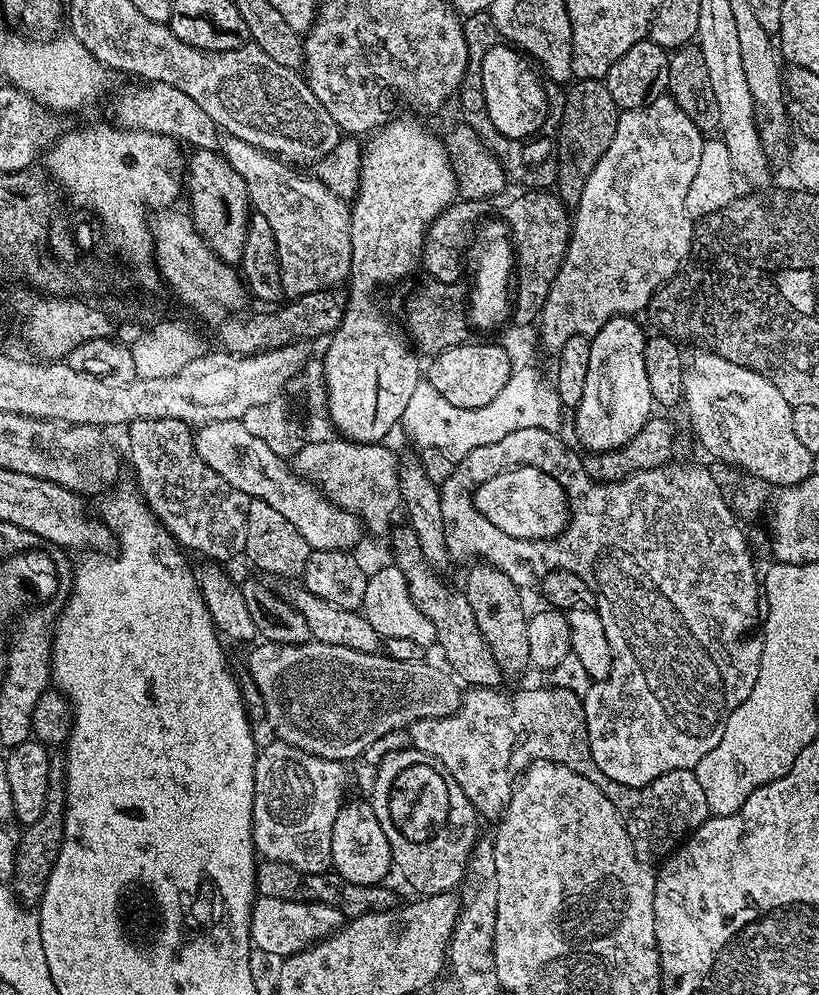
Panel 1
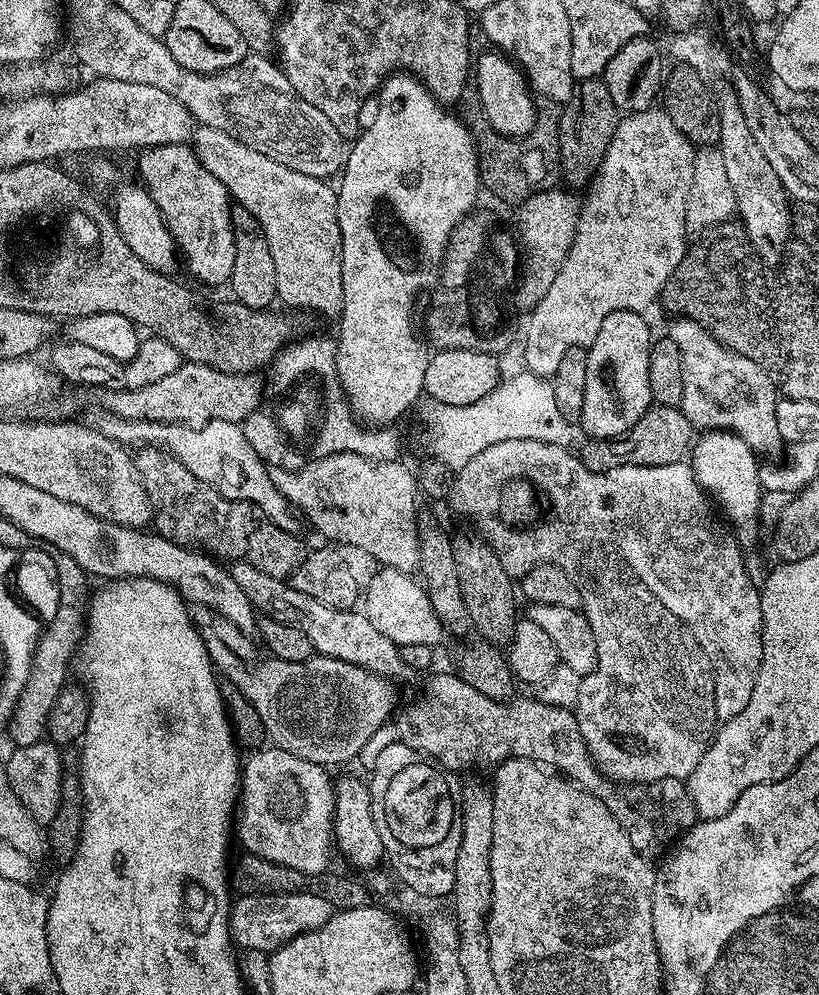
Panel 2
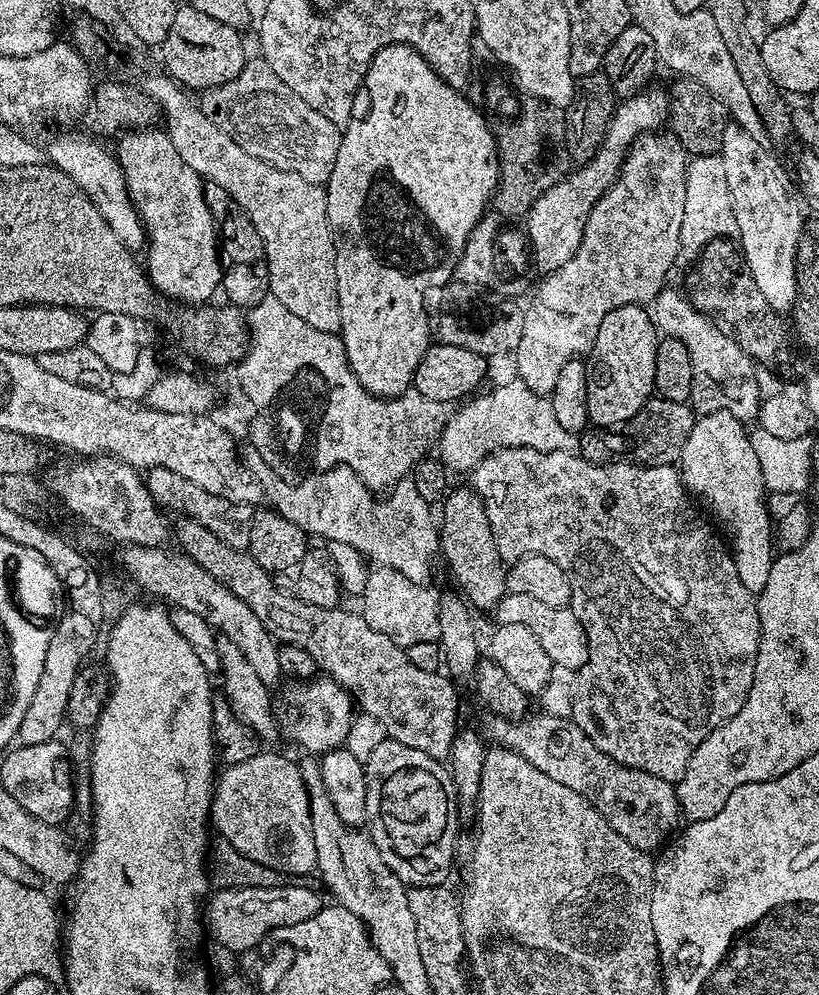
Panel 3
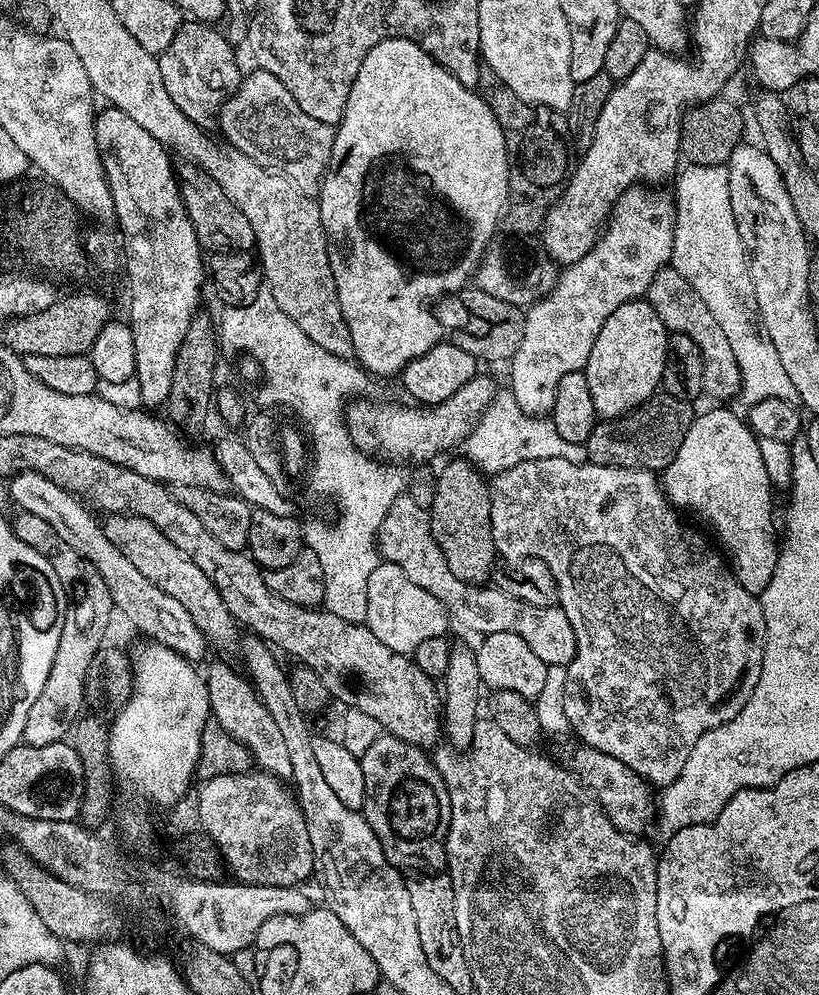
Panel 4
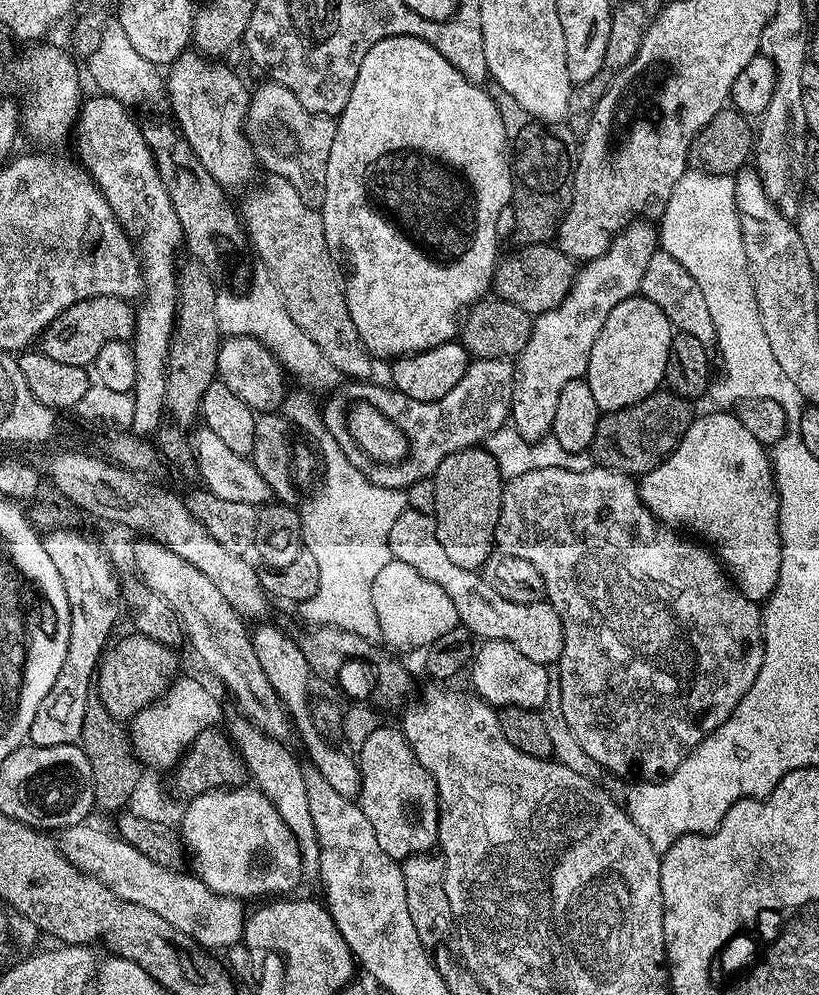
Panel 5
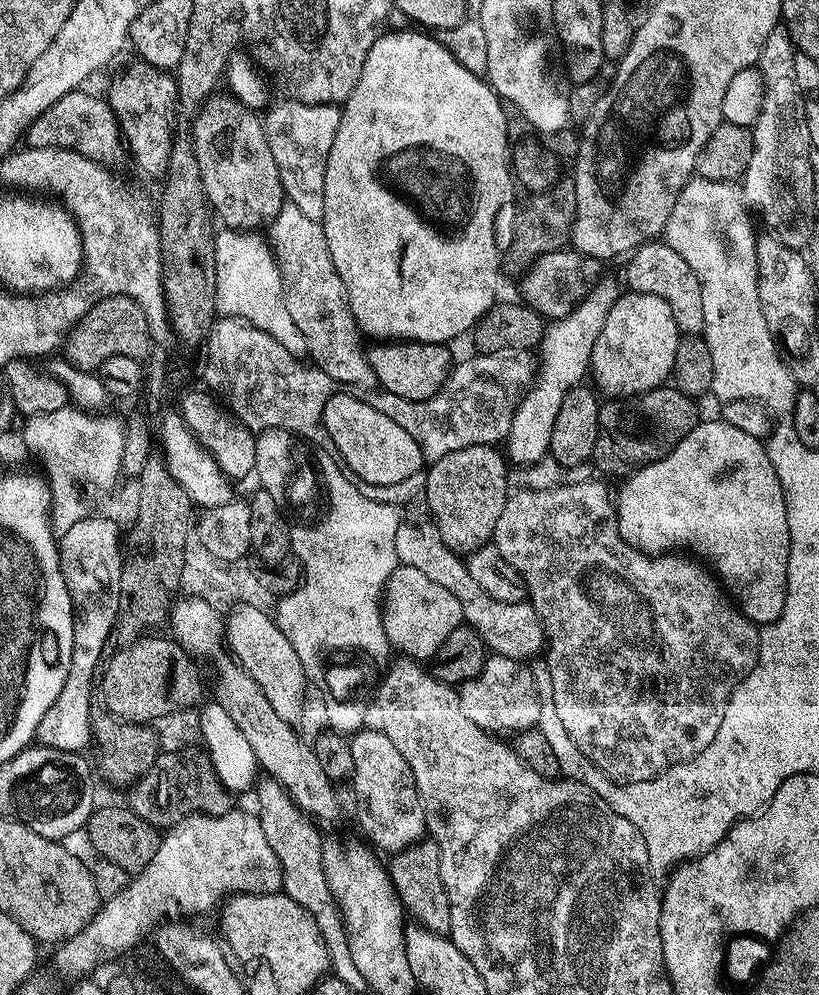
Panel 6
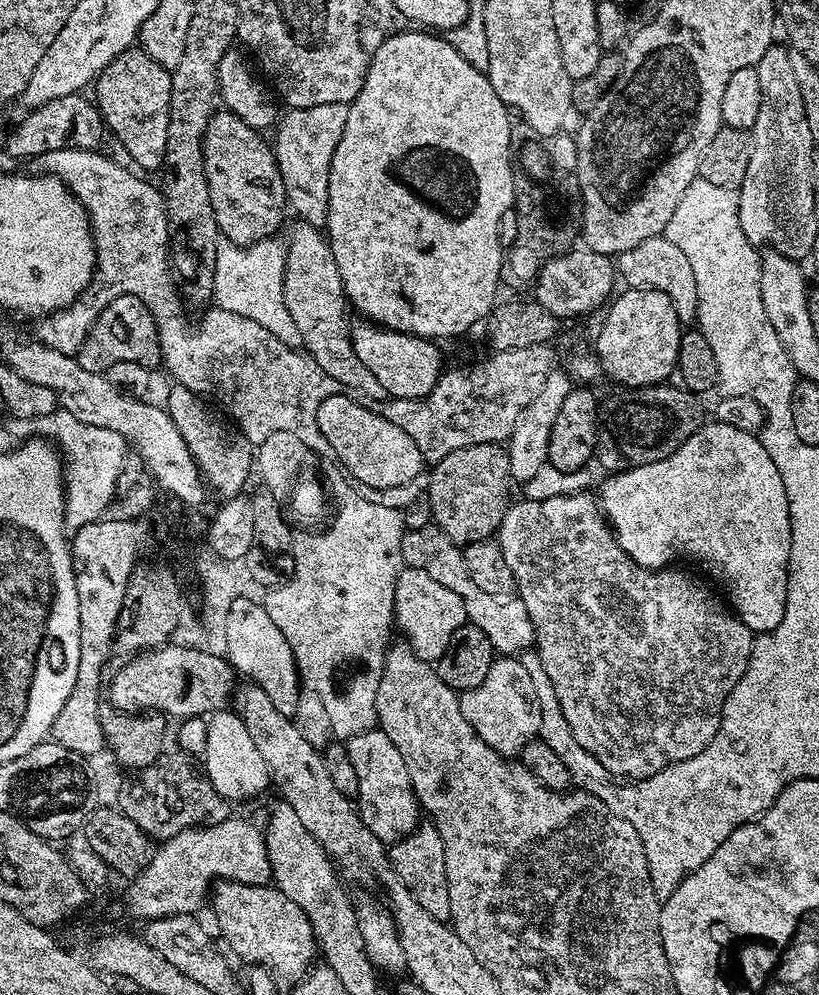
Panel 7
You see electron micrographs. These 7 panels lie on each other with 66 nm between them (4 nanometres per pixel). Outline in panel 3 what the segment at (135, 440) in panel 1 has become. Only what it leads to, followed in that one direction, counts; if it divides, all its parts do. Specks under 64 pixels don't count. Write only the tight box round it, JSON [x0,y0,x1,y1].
[146,468,253,549]

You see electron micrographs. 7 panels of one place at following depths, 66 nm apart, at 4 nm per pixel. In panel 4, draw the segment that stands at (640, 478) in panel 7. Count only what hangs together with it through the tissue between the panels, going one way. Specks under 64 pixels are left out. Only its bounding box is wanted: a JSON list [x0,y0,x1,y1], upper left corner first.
[662,408,781,597]

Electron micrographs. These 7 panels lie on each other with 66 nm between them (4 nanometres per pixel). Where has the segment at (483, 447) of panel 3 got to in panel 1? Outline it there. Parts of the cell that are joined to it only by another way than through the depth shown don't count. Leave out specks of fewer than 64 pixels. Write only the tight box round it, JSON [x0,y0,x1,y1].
[400,367,562,462]

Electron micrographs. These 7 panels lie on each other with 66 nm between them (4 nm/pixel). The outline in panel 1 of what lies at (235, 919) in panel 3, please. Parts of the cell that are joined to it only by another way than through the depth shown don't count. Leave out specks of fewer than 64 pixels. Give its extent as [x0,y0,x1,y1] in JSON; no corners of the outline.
[250,895,346,957]

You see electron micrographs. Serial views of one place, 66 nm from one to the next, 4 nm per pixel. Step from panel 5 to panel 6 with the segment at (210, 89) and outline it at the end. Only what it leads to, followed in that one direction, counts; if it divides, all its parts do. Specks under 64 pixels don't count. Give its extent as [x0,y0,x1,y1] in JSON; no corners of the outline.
[190,94,286,228]

